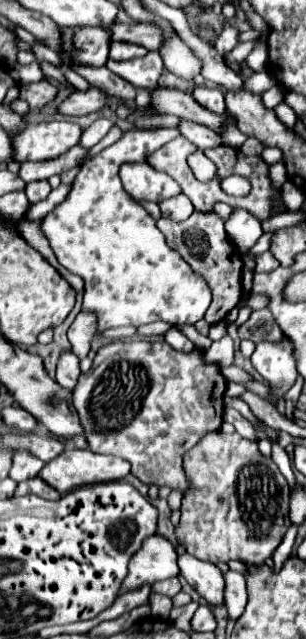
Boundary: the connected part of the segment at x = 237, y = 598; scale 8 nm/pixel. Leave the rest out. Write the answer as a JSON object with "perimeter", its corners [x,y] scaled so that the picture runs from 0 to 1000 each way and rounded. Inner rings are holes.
{"perimeter":[[[748,892],[735,898],[735,948],[755,970],[775,970],[807,948],[807,911],[781,895]]]}

